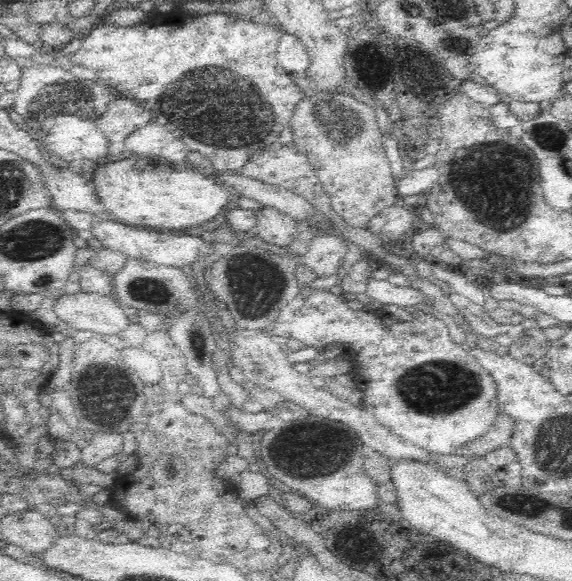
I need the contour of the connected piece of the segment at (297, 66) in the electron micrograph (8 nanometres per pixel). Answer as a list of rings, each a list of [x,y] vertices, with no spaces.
[[[283,34],[276,46],[277,62],[288,73],[302,73],[310,65],[308,52],[303,43],[292,34]]]

